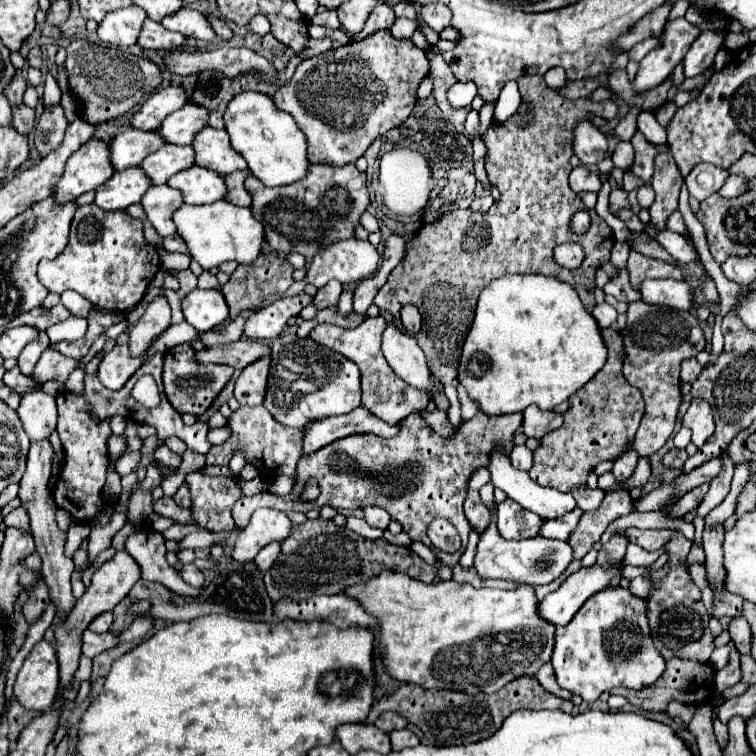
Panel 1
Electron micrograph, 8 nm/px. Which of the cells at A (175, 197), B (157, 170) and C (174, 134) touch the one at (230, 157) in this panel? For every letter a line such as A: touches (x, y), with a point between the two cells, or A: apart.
A: apart
B: touches (195, 153)
C: touches (197, 133)

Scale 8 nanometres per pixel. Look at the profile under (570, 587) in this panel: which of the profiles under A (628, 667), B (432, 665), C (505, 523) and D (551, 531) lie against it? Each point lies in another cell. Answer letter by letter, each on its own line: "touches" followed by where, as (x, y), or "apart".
A: touches (582, 605)
B: touches (544, 617)
C: apart
D: apart

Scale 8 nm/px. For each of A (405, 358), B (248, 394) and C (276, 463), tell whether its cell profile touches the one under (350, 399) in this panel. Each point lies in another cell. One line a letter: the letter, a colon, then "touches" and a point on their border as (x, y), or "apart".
A: apart
B: touches (267, 380)
C: touches (280, 421)

